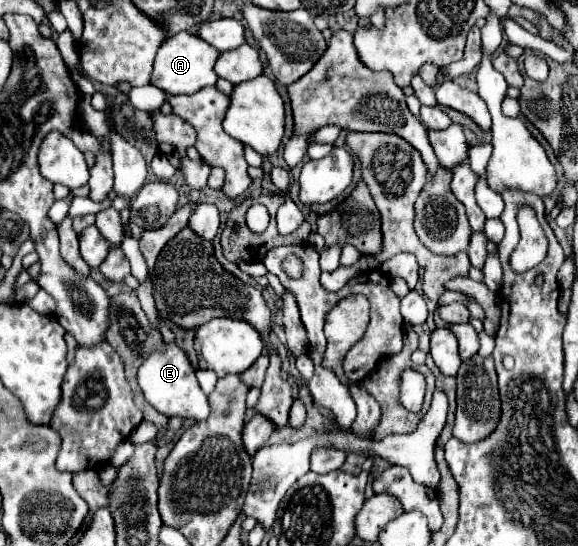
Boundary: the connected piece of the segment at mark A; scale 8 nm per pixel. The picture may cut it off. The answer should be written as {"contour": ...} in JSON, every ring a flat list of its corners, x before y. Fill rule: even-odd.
{"contour":[[177,33,171,39,165,39,157,51,155,67,151,75,151,83,169,95,193,95,203,87,215,87,219,75,215,73,215,61,221,55,219,49,213,49,199,35,193,33]]}

